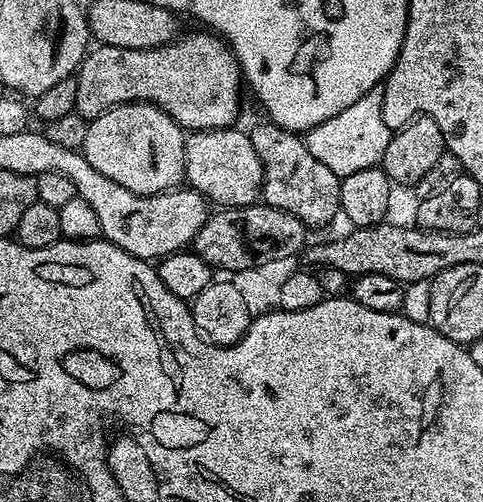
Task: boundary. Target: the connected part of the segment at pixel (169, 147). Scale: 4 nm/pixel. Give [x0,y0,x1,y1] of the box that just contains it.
[80,102,186,194]

